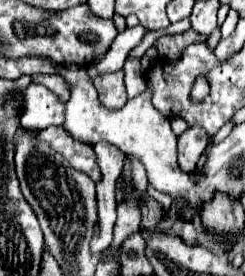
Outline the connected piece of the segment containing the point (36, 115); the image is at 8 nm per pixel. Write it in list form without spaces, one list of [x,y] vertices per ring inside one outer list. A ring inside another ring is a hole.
[[[30,84],[22,92],[20,124],[26,130],[40,130],[46,126],[61,126],[64,120],[64,104],[46,86]]]

